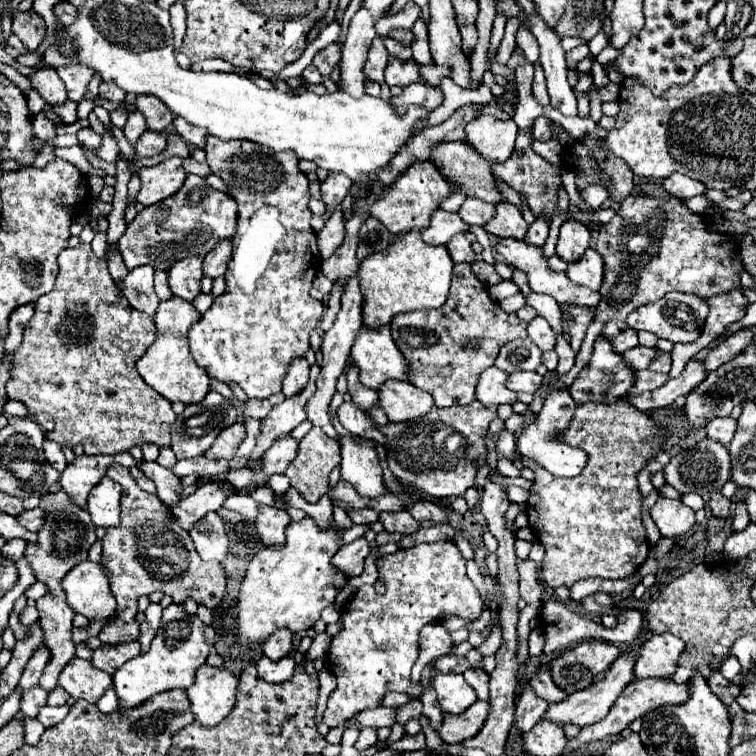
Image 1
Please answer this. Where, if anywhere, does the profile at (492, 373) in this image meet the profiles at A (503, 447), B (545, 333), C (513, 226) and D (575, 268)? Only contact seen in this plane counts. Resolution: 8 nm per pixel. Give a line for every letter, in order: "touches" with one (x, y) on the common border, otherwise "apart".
A: apart
B: apart
C: apart
D: apart

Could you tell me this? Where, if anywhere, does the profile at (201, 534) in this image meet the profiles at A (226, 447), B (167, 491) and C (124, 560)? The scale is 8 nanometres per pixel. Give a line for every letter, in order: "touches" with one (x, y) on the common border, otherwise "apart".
A: apart
B: apart
C: touches (198, 551)

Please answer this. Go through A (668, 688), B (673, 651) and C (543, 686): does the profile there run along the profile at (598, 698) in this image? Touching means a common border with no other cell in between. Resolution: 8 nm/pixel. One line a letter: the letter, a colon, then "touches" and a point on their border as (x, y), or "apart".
A: touches (610, 707)
B: touches (636, 659)
C: touches (560, 701)

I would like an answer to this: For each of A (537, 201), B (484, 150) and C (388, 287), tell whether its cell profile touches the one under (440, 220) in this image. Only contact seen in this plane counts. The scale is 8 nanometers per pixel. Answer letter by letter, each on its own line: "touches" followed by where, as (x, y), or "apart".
A: apart
B: apart
C: touches (427, 242)

